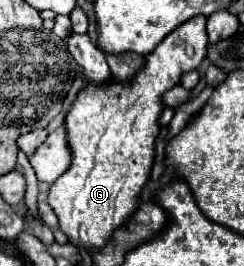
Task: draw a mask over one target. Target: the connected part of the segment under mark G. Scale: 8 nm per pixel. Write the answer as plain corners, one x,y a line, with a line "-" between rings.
206,16
190,18
188,22
178,26
178,30
170,32
166,36
166,42
160,42
154,54
146,56
148,68
138,74
138,82
134,82
134,86
122,86
122,82
114,80
110,86
86,86
78,92
78,98
64,122
68,128
68,142
74,152
74,162
70,164
70,170
66,170
66,174
62,174
50,186
48,192
48,204
60,220
60,230
68,234
74,246
102,248
106,244
106,238
110,238
118,224
122,224
136,210
136,200
152,170
154,142
160,132
158,118
164,108
162,94
178,84
182,72
196,70
202,64
206,56
206,46

